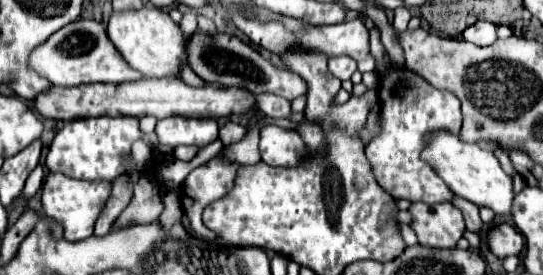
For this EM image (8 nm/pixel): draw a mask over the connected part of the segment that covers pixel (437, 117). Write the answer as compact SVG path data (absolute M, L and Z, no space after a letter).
M391 67L381 81L379 99L387 103L387 111L383 111L381 135L375 137L365 147L365 157L371 163L371 171L377 183L393 197L407 199L411 203L441 203L451 201L453 193L443 183L443 179L419 159L419 153L425 145L425 133L441 129L449 129L455 135L461 129L461 109L459 99L451 91L441 91L429 85L423 77L409 69Z

